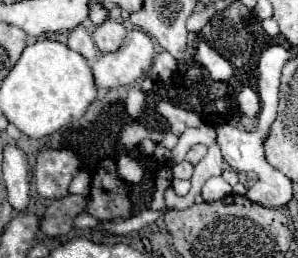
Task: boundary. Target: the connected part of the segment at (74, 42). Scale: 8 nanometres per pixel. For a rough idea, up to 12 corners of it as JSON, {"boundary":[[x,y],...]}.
{"boundary":[[85,25],[69,33],[67,45],[93,61],[99,55]]}

